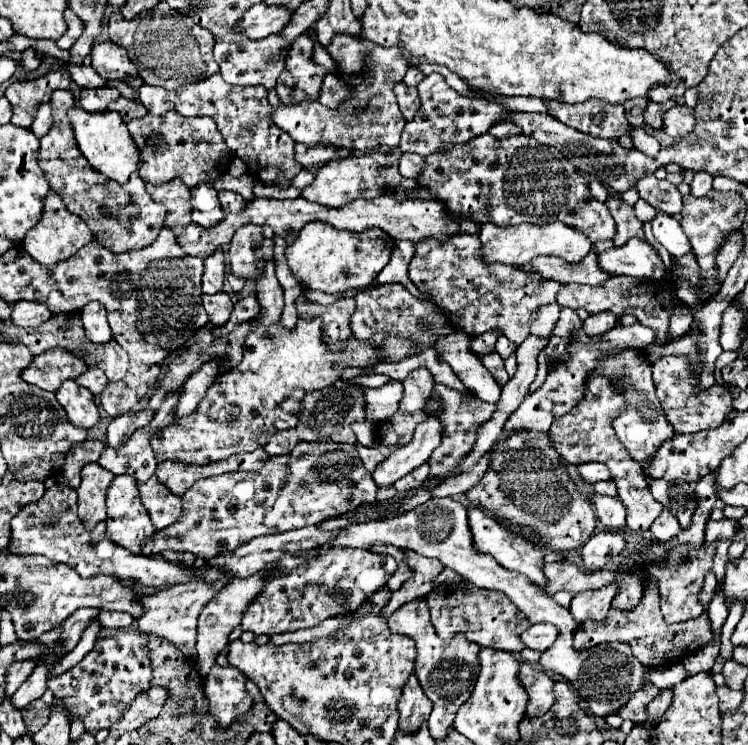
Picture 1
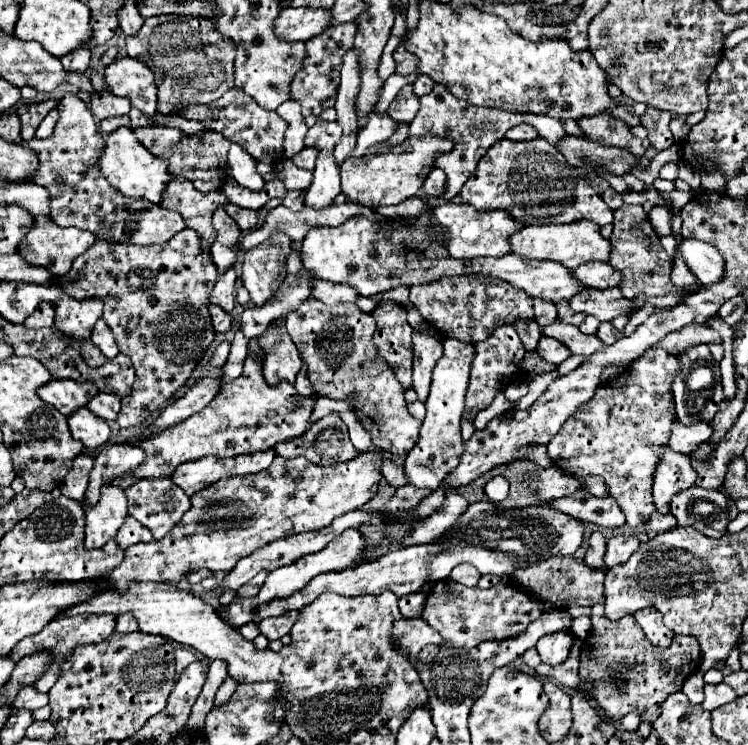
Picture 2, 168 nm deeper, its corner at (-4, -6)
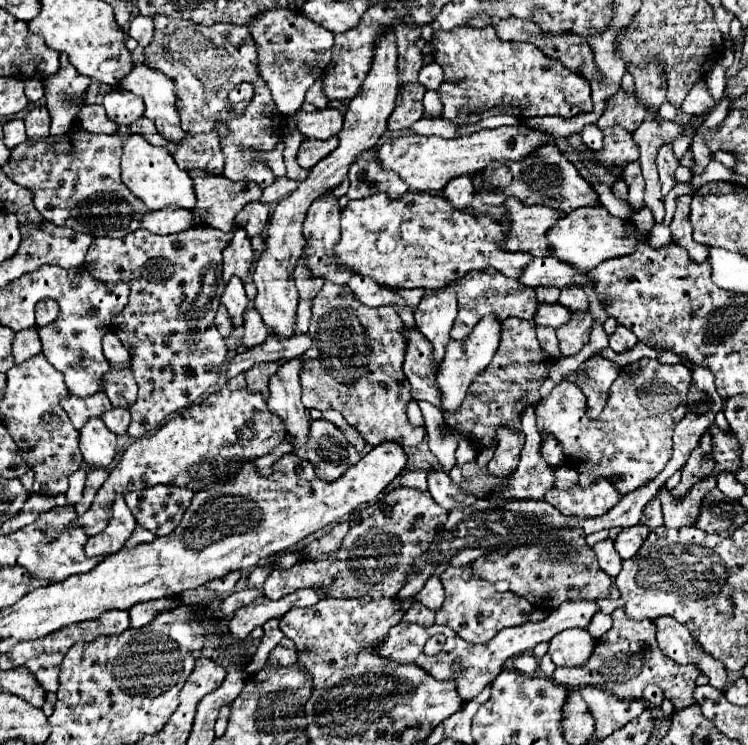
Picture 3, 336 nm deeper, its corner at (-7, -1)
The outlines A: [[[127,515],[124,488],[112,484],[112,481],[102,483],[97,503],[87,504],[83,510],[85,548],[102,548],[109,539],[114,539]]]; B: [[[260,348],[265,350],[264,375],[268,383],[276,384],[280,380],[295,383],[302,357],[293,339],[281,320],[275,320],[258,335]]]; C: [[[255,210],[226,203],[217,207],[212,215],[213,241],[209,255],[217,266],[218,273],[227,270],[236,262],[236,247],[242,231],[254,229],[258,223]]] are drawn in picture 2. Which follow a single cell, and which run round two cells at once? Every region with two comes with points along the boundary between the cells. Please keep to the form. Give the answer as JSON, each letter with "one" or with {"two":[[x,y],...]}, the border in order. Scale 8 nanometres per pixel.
{"A":"one","B":"one","C":{"two":[[224,207],[224,211],[242,230]]}}

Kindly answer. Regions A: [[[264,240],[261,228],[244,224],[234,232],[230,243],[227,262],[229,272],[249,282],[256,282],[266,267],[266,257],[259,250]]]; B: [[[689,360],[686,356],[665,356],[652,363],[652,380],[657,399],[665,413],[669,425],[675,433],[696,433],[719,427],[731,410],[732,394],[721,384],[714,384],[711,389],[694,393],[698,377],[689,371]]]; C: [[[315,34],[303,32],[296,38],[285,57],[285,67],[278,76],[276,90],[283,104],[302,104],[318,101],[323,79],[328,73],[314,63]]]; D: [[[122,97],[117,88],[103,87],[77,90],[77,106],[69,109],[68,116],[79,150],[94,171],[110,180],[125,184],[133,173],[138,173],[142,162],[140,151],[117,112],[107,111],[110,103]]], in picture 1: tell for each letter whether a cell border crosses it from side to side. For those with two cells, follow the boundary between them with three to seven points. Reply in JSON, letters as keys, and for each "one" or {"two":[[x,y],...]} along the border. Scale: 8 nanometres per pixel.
{"A":"one","B":"one","C":"one","D":{"two":[[77,106],[90,112],[106,111]]}}

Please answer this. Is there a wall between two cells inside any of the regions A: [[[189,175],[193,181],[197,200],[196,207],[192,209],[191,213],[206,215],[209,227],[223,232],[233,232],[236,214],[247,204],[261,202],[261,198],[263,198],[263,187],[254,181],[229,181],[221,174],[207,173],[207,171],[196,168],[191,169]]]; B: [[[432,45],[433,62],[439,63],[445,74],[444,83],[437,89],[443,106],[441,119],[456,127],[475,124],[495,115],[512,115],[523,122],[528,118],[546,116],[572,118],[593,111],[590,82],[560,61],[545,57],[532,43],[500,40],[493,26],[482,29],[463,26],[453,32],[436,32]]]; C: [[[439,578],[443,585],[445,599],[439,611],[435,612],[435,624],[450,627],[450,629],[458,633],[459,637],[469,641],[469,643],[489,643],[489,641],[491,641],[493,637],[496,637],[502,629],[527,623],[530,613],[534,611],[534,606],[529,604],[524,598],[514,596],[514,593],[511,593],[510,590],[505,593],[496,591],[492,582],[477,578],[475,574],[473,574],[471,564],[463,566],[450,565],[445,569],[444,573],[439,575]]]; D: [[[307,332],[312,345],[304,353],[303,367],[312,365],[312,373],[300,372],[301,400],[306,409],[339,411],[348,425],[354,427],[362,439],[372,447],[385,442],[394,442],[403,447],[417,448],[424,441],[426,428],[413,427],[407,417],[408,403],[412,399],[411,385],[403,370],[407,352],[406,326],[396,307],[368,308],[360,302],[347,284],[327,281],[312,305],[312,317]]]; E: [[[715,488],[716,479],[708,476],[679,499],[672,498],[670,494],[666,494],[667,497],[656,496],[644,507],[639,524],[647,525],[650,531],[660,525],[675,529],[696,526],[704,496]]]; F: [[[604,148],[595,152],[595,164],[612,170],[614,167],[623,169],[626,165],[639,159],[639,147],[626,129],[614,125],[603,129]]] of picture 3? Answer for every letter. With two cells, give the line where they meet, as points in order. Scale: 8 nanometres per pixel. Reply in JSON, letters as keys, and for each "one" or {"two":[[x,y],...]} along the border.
{"A":"one","B":"one","C":"one","D":"one","E":{"two":[[661,497],[661,511],[663,524]]},"F":"one"}

